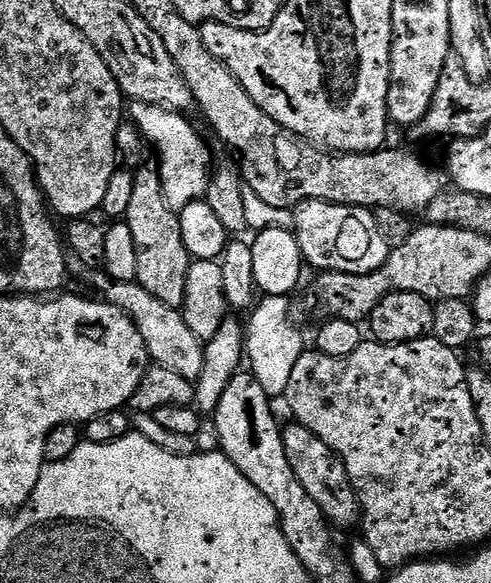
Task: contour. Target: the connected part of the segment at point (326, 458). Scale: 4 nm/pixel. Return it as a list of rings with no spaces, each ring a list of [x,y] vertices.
[[[295,422],[285,423],[280,433],[282,446],[286,446],[286,459],[290,461],[290,470],[294,470],[294,478],[302,482],[302,490],[318,502],[318,510],[328,519],[333,529],[356,528],[360,523],[360,503],[356,497],[354,486],[346,474],[346,466],[342,458],[318,434],[314,434],[306,426]]]

